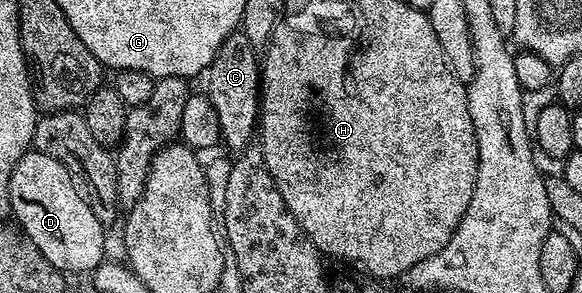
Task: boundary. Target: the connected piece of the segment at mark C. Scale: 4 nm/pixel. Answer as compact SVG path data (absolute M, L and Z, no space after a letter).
M237 32L226 38L222 48L214 56L214 60L208 65L206 79L208 87L206 93L210 104L214 104L214 112L218 112L218 124L223 145L229 146L235 152L243 152L249 149L251 140L258 130L258 115L260 113L260 68L261 55L250 44L250 40Z

